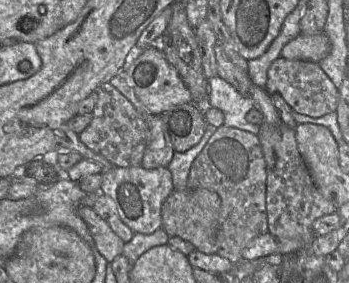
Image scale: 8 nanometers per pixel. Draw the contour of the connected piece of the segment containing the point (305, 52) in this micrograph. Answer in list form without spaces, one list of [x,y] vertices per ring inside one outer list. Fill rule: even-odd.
[[[325,32],[315,35],[300,33],[282,48],[280,57],[319,63],[329,54],[330,49],[331,43]]]

